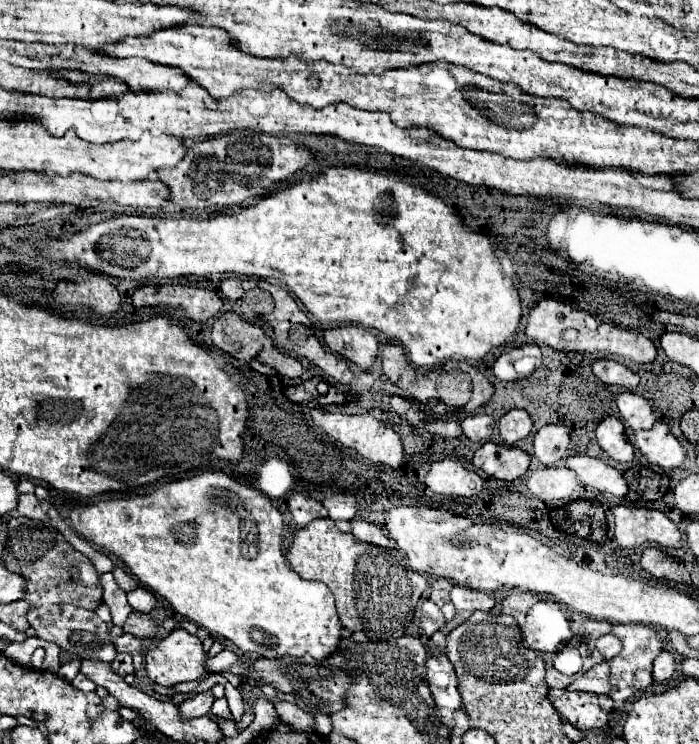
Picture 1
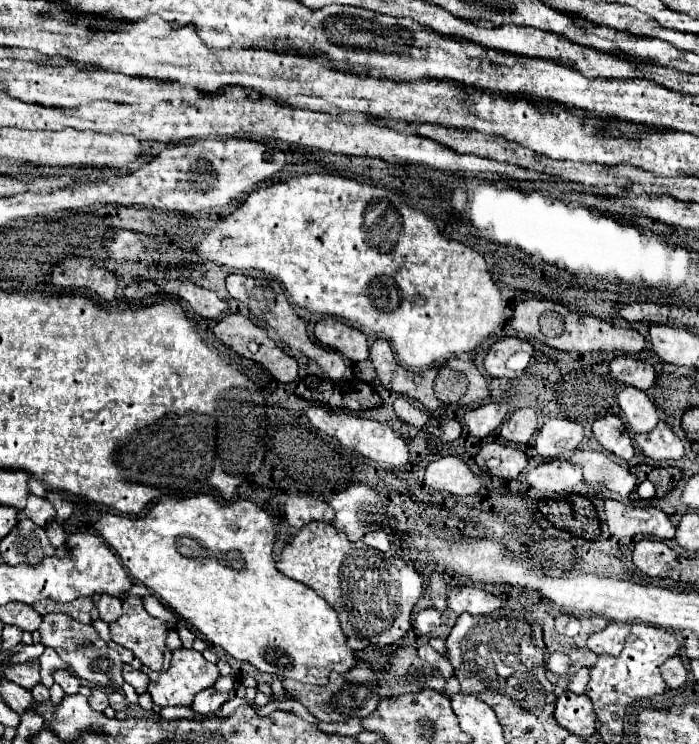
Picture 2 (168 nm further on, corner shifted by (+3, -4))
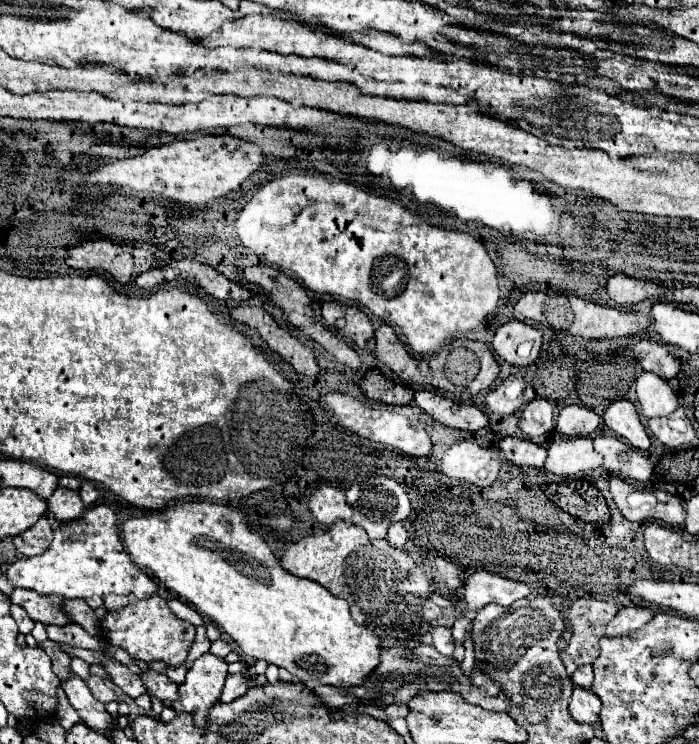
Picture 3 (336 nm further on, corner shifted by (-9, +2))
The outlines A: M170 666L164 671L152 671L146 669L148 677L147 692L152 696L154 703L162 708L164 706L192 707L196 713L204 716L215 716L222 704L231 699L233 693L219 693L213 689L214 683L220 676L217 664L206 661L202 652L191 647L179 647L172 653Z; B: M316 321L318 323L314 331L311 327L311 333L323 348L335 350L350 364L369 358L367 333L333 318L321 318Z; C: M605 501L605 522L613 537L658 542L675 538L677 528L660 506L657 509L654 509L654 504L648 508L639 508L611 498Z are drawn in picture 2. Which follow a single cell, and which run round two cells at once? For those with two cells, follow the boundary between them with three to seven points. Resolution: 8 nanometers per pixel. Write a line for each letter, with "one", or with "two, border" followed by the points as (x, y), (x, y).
A: two, border (212, 688), (208, 687), (201, 690), (191, 700), (189, 705)
B: one
C: one

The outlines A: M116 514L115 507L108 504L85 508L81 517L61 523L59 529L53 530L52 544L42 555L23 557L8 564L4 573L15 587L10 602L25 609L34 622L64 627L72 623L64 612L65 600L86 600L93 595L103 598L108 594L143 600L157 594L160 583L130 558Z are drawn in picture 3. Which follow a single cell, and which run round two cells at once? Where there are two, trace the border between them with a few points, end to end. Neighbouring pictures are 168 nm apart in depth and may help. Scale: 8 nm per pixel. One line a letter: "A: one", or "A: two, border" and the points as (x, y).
A: two, border (15, 588), (28, 588), (35, 590), (39, 594), (57, 594), (65, 599)

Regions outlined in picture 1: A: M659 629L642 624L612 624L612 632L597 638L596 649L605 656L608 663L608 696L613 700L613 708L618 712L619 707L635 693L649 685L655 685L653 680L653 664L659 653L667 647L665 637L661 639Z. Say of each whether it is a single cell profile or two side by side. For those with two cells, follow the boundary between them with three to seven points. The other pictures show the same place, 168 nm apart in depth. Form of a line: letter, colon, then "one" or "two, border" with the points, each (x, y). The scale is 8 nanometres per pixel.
A: two, border (611, 632), (620, 640), (621, 647), (617, 654), (606, 660)

